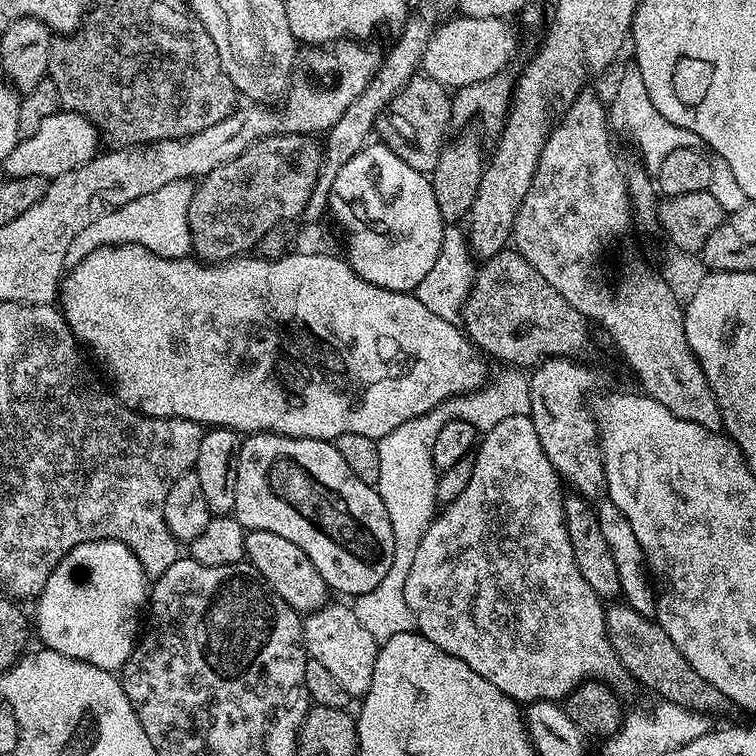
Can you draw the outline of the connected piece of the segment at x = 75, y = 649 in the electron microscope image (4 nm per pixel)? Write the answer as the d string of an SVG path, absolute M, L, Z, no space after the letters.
M91 540L85 544L79 544L74 550L70 550L70 554L66 554L62 558L62 562L58 562L58 566L50 574L50 578L46 582L46 586L40 591L39 596L35 597L36 604L36 620L34 616L34 632L40 635L40 644L43 647L54 650L58 654L66 654L66 658L74 658L86 662L90 666L98 666L102 670L115 673L117 670L123 669L124 664L130 658L133 648L138 643L138 633L142 628L142 613L145 611L146 605L150 600L150 578L142 570L142 566L138 562L138 558L134 558L134 554L122 542L117 540Z

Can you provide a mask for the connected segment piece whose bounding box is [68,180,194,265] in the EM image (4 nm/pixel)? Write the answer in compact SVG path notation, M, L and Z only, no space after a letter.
M175 180L150 194L142 194L142 198L138 198L124 208L120 208L120 217L112 216L108 212L105 214L108 220L105 220L103 216L95 217L100 221L100 224L97 224L93 218L74 238L74 242L70 242L68 264L74 265L86 254L94 251L96 249L96 240L107 240L109 244L133 243L137 236L136 224L132 221L132 215L140 216L138 242L144 248L149 248L154 253L169 256L175 260L183 259L185 254L193 251L191 230L187 220L187 211L190 210L193 189L194 184L192 180Z

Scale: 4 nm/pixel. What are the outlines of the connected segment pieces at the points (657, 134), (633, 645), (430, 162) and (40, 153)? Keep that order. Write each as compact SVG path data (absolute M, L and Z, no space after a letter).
M628 66L624 72L624 77L620 80L620 85L616 88L616 97L610 100L610 124L617 133L625 132L630 139L636 143L636 148L640 151L643 167L647 168L649 173L655 174L662 166L666 154L670 150L679 148L700 148L701 143L698 134L694 134L685 128L674 126L662 114L658 114L658 106L650 102L650 94L646 94L646 86L642 82L642 74L634 66Z
M612 602L605 607L604 621L610 646L614 646L614 654L618 654L629 677L633 681L637 680L644 688L653 688L660 700L669 700L692 712L702 712L709 718L733 711L732 701L726 698L726 694L722 694L722 690L714 690L706 678L702 678L689 666L678 646L670 642L666 630L662 630L660 623L653 617L638 614L638 610L626 603Z
M423 74L415 75L397 94L380 115L378 121L379 139L414 170L430 174L438 166L438 158L446 143L448 124L452 117L452 96L449 89L434 78Z
M61 110L45 118L34 134L21 138L8 159L3 161L2 168L5 168L8 176L55 178L74 170L80 164L90 162L98 155L101 144L99 132L88 119L77 112Z

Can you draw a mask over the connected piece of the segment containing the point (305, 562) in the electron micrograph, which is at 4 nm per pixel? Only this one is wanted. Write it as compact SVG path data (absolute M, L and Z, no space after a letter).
M251 530L246 535L244 554L247 563L297 612L317 612L329 603L330 589L327 582L322 574L318 574L314 562L310 562L310 558L306 558L306 554L302 554L294 542L281 538L279 534L270 534L270 530Z

